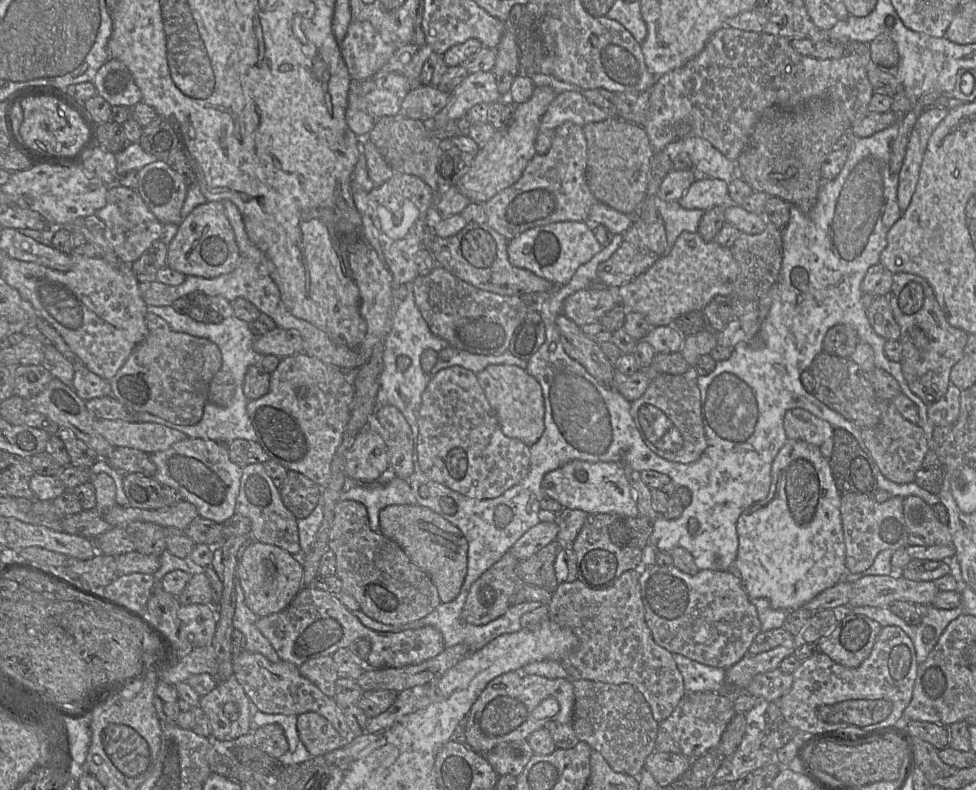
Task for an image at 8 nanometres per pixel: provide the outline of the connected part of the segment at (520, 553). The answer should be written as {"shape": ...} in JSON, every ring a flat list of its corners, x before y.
{"shape":[[539,522,526,531,510,548,510,552,520,562,527,560,549,543,556,540,559,532,558,523]]}

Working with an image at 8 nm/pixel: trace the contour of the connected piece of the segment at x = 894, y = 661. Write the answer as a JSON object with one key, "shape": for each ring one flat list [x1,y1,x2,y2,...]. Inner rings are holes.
{"shape":[[885,626,881,628,870,655,859,667,845,667,821,652,801,662,791,674,790,690,777,703,785,721,807,734,804,738,835,734,857,739,872,732,898,728,897,722,912,700,917,669,916,653,910,638,897,626]]}

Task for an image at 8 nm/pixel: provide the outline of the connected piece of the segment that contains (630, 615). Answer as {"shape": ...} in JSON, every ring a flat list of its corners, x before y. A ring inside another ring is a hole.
{"shape":[[639,570,624,572,611,587,603,590,589,588,579,580,561,583,553,592,547,606,548,618,562,627,569,628,577,637,575,649,560,660,569,675,568,679,630,684,643,695,658,723,670,716,686,691,673,654,654,641,646,623]]}

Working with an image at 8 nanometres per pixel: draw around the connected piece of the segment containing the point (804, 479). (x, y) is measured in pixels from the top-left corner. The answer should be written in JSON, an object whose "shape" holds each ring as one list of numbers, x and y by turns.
{"shape":[[787,439,772,462,771,484,767,497,747,507,738,517,736,524,738,551,734,565,740,572,742,586,749,598,764,598,769,601,773,609,795,611,821,592,834,587,844,577,847,569,845,566,845,542,842,529,840,499,841,494,836,488,829,462,822,455,819,448,805,441]]}

